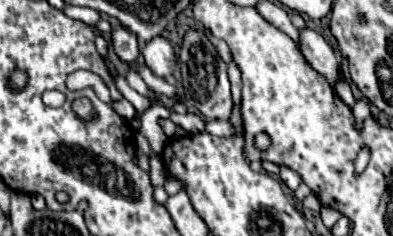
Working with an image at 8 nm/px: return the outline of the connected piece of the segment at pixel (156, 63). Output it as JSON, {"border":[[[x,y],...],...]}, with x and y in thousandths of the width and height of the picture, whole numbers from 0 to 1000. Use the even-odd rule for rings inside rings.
{"border":[[[397,153],[377,178],[366,178],[361,237],[372,254],[372,280],[407,331],[433,331],[448,280],[448,229],[427,161]]]}

